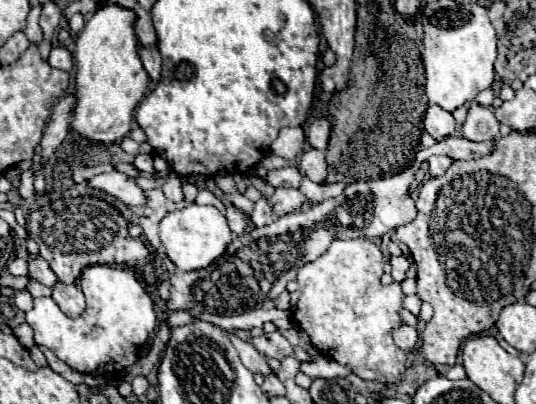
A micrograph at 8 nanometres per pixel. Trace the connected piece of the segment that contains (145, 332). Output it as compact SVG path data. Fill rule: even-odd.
M97 264L85 268L81 290L87 298L87 308L79 318L67 318L53 298L35 298L35 306L25 314L25 322L35 332L35 344L47 346L73 370L83 374L103 374L109 376L109 380L115 380L119 372L135 364L139 346L143 346L157 328L153 300L145 282L125 266ZM109 368L115 368L115 372L109 374Z

